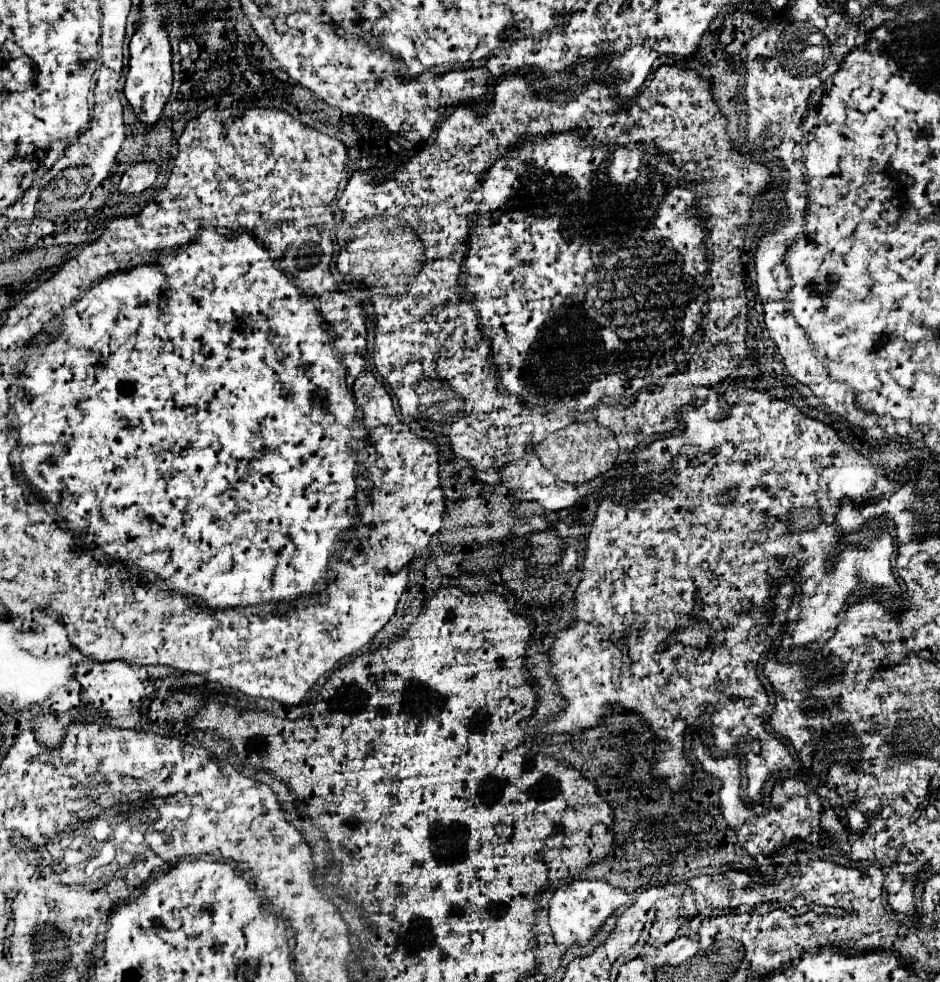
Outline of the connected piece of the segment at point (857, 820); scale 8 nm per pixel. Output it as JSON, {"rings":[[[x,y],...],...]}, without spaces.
{"rings":[[[846,809],[846,819],[848,819],[850,831],[860,833],[860,831],[866,829],[866,817],[864,817],[860,811],[856,811],[856,809]]]}

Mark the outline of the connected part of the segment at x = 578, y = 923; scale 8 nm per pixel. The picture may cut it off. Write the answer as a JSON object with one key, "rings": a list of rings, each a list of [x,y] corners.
{"rings":[[[570,881],[564,885],[558,885],[550,899],[550,929],[554,933],[556,943],[572,945],[580,943],[584,945],[604,923],[606,917],[614,915],[618,909],[622,909],[628,903],[628,893],[624,893],[618,887],[612,887],[608,881]]]}

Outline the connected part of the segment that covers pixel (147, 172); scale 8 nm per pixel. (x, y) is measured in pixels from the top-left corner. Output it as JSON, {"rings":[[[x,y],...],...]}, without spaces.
{"rings":[[[142,161],[142,163],[134,163],[130,169],[126,169],[126,173],[122,175],[120,181],[120,193],[124,195],[138,195],[144,189],[148,189],[158,175],[158,167],[154,161]]]}

